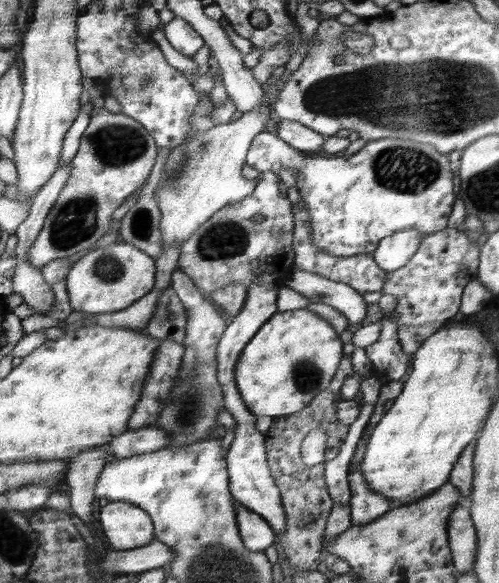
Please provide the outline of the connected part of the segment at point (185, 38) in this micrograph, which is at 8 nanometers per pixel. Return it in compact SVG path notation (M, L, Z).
M174 17L170 22L167 22L164 32L172 48L189 57L195 55L205 44L200 34L180 17Z

